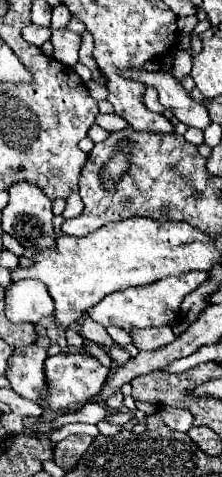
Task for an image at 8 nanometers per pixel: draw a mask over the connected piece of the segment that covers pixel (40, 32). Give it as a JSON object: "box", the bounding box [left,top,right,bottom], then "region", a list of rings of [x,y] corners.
{"box":[22,25,50,47],"region":[[[28,25],[28,27],[24,27],[24,31],[22,31],[22,37],[26,39],[26,43],[30,43],[30,45],[36,45],[36,47],[40,47],[42,43],[46,43],[48,39],[50,39],[50,29],[48,27],[38,27],[38,25]]]}

